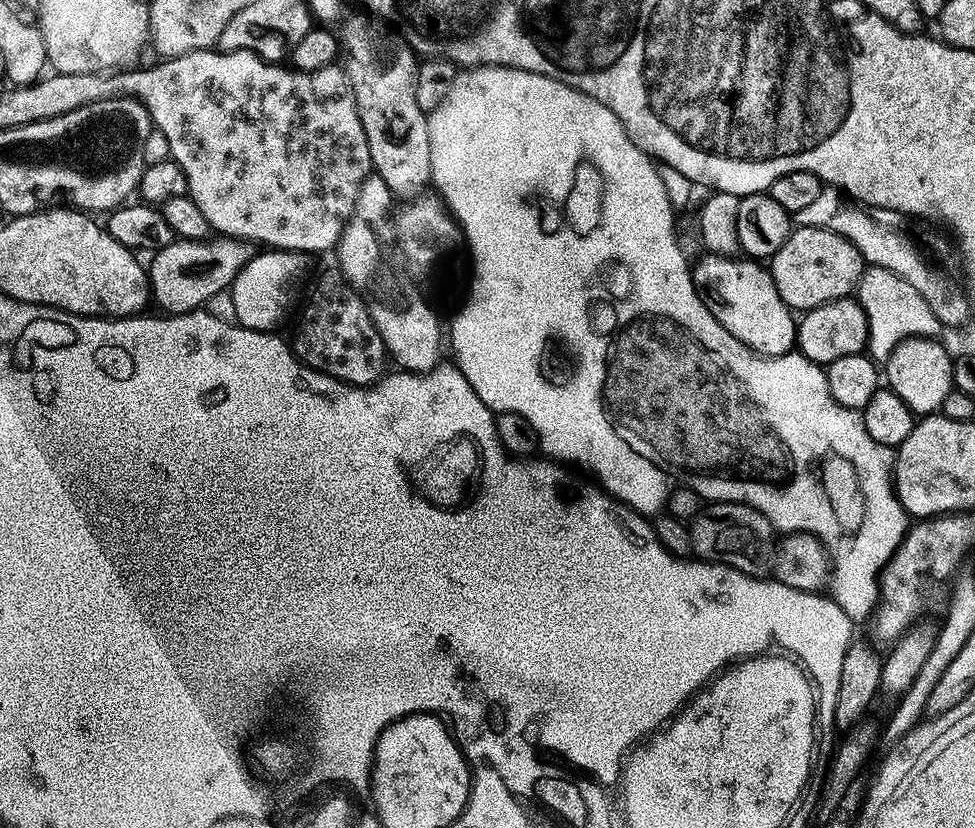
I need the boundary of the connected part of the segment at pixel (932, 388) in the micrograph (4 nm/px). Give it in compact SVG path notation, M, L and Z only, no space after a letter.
M915 336L904 340L883 361L882 372L886 377L887 387L891 388L913 414L936 414L941 411L946 402L946 394L954 390L952 382L953 357L948 356L941 341L927 336Z

